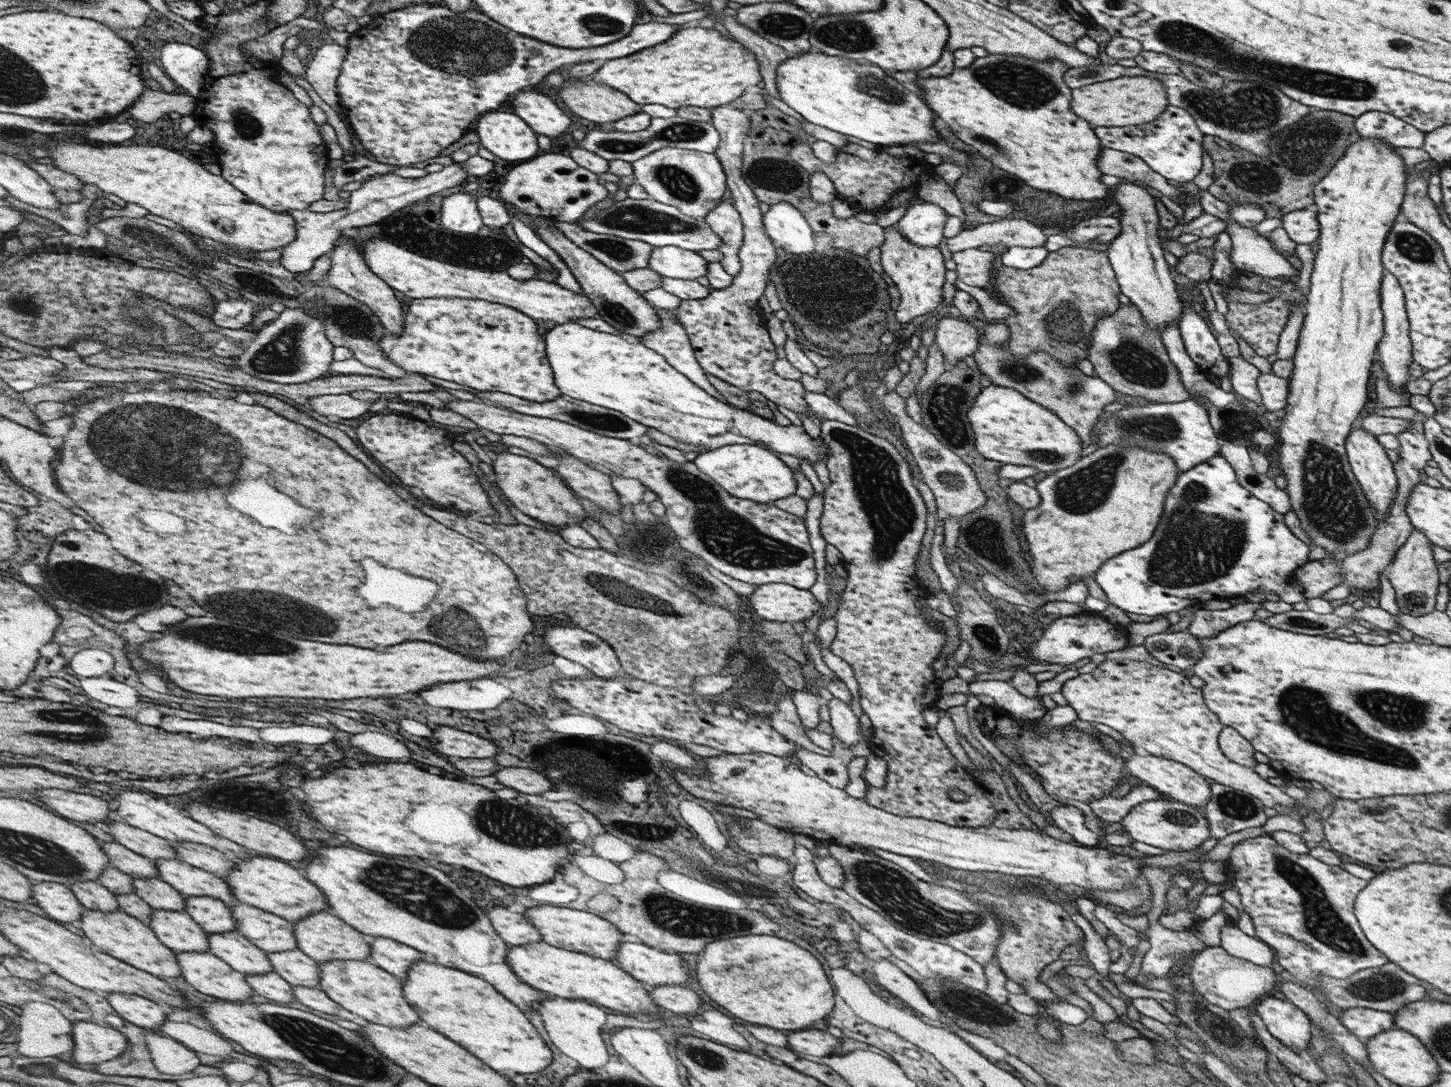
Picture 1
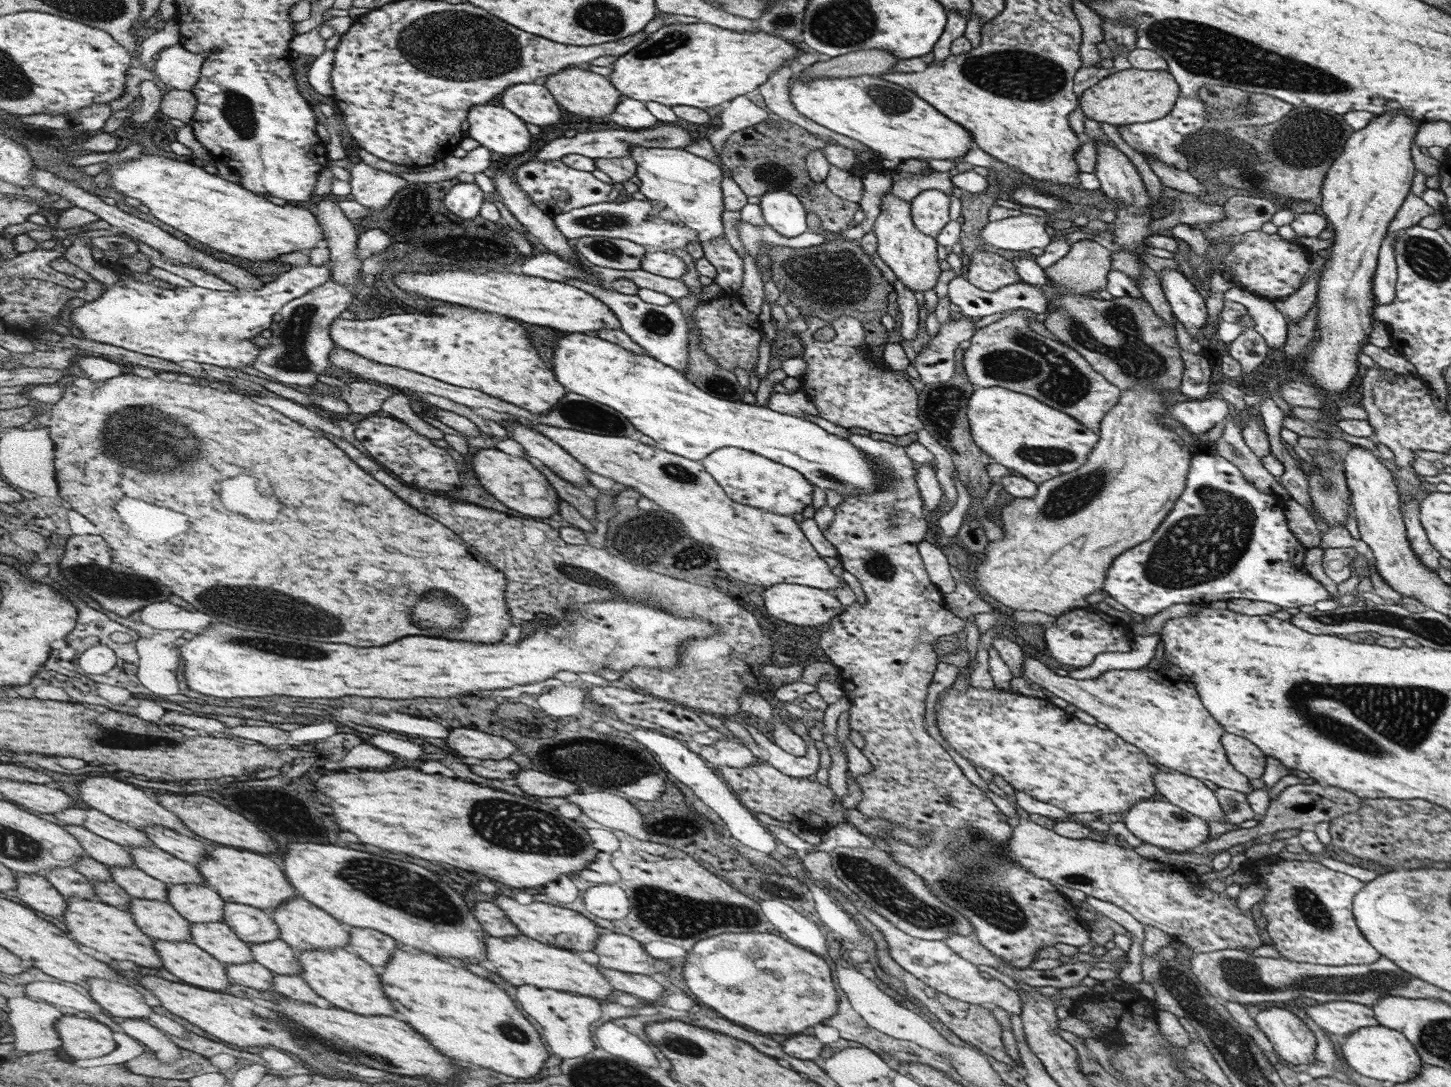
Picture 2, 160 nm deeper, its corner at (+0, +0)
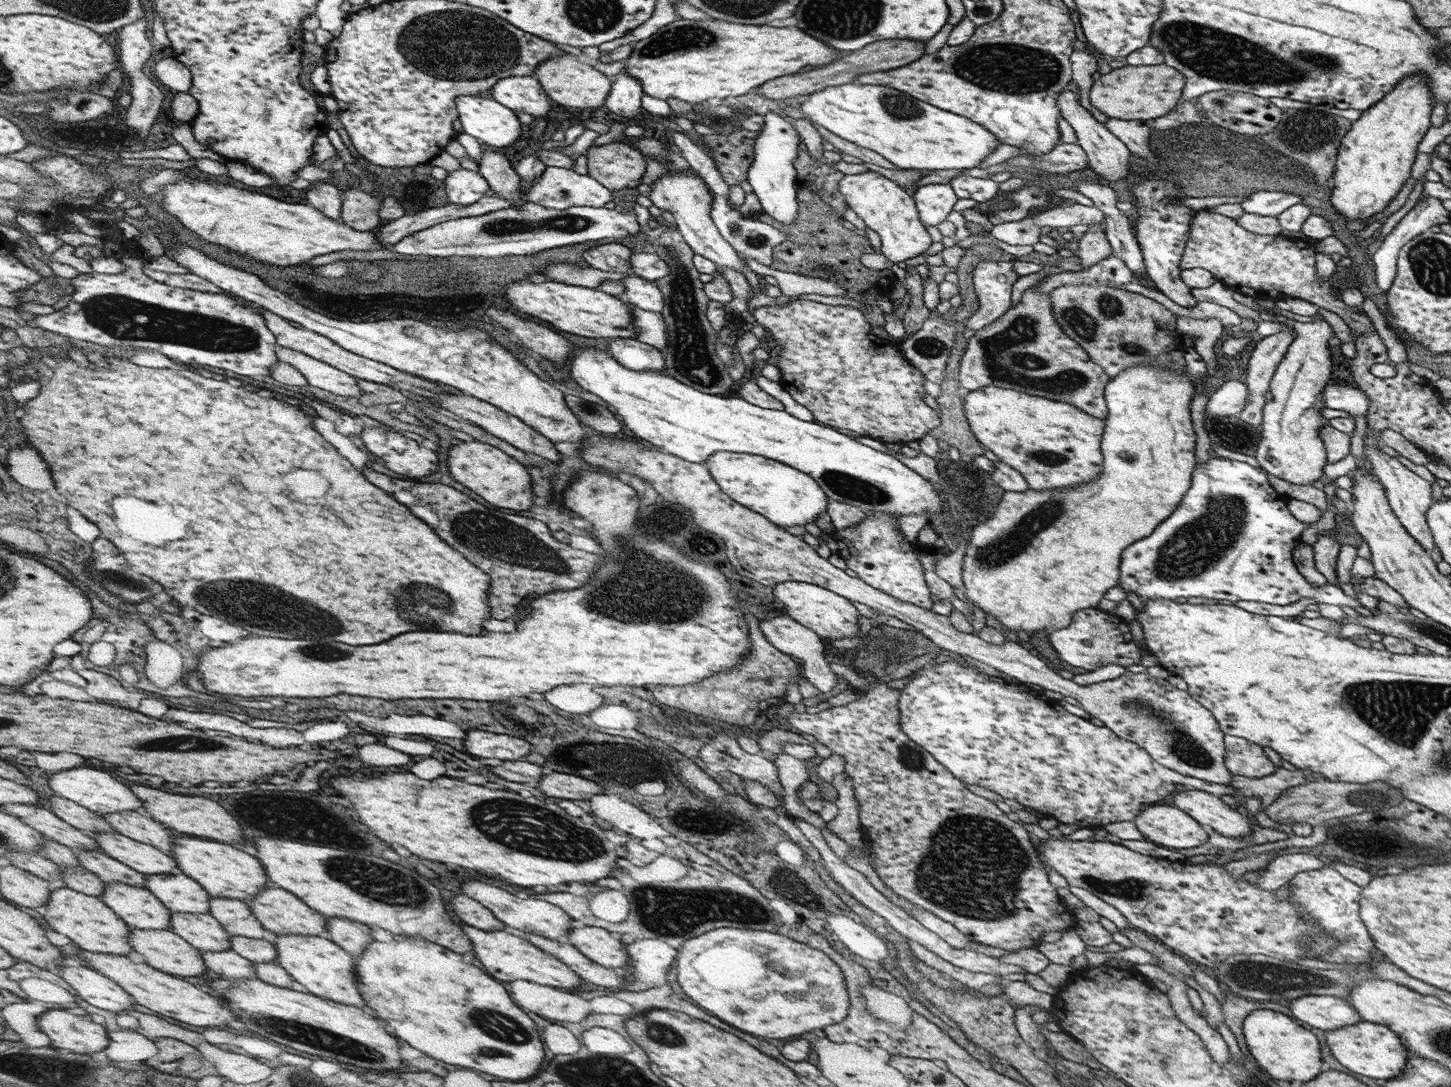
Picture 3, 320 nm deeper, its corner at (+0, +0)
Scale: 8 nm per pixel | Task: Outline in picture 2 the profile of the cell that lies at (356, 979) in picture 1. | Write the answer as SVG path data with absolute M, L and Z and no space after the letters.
M343 948L296 953L299 955L299 963L302 967L301 977L330 1005L368 1016L394 1014L392 1001L383 992L383 982L380 980L378 969L373 968L371 963L362 957L347 952Z

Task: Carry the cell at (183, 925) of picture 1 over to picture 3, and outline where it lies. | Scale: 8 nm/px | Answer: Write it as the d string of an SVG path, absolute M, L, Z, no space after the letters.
M107 882L102 899L133 928L171 930L171 910L146 887Z

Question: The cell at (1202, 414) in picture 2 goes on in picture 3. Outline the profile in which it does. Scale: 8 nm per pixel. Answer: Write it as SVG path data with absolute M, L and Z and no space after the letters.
M1237 380L1223 382L1222 386L1209 396L1206 417L1238 415L1249 401L1249 386Z

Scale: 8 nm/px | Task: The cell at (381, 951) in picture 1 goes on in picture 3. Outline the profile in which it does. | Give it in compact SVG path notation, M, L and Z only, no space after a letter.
M327 917L327 929L321 934L323 938L339 944L344 951L359 955L368 948L367 944L374 942L368 925L352 919Z

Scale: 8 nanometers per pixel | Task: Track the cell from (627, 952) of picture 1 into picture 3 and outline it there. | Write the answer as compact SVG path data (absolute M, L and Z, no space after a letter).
M584 926L584 928L573 928L569 930L568 942L572 944L582 955L586 956L606 969L622 971L625 966L630 966L627 945L623 940L616 938L611 931L603 928Z

